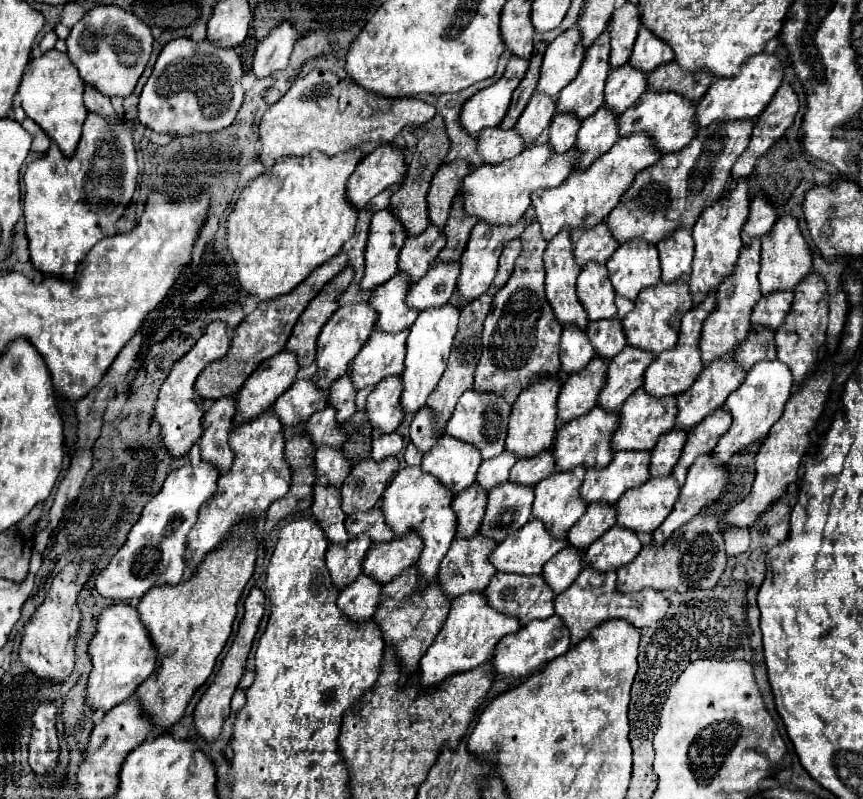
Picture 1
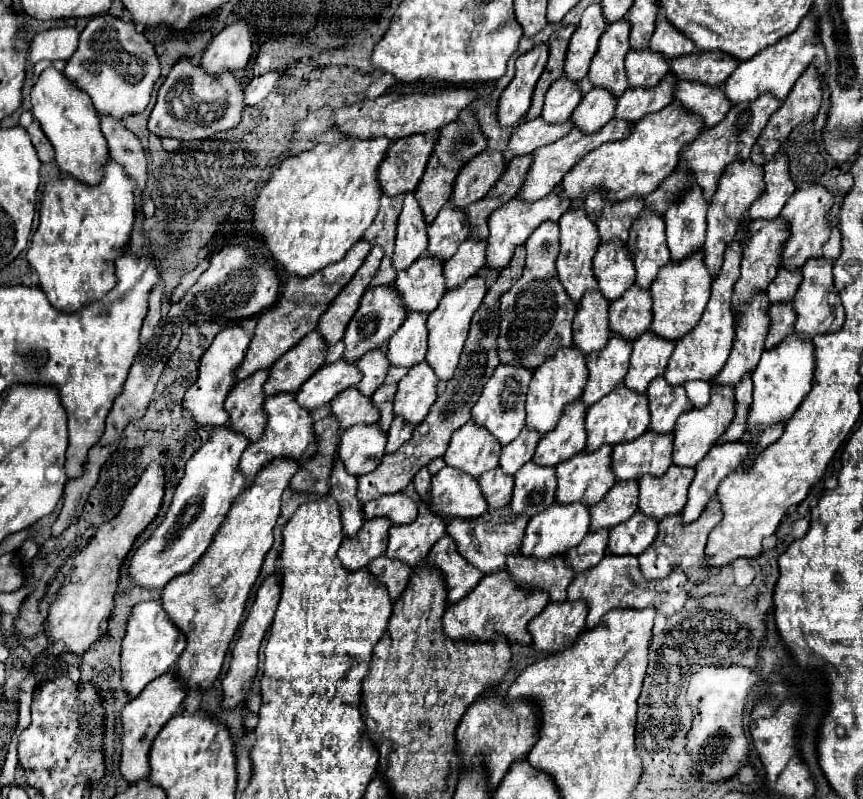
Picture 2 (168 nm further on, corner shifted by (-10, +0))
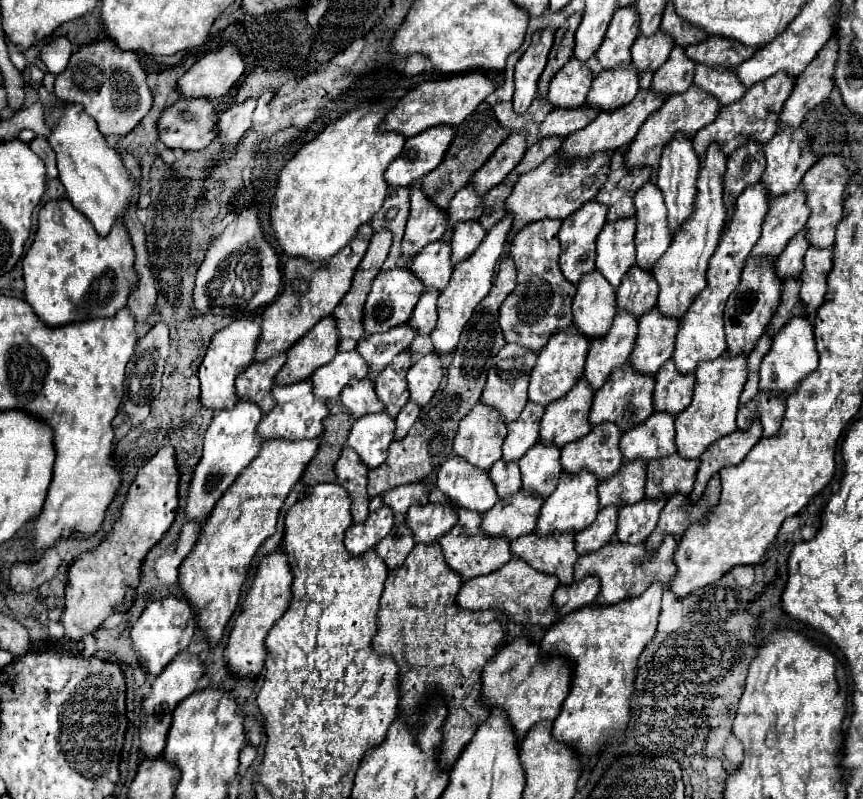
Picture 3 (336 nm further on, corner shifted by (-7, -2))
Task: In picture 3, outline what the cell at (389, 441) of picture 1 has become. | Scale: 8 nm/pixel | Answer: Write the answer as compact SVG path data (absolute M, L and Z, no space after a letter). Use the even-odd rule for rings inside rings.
M411 400L403 406L403 410L399 412L399 416L395 418L395 422L397 422L395 440L399 440L399 438L407 436L409 428L415 424L415 420L417 420L417 416L419 416L419 410L421 410L421 408L419 408L415 402L411 402Z

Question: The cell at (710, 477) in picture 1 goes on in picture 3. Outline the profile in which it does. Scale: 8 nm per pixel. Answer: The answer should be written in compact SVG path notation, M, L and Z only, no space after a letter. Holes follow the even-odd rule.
M755 420L747 430L735 430L733 434L723 436L719 442L711 444L703 456L701 456L701 468L697 472L695 488L691 492L691 500L699 500L703 494L709 478L717 474L723 466L735 466L741 464L743 458L751 452L751 448L761 440L763 428L761 422Z

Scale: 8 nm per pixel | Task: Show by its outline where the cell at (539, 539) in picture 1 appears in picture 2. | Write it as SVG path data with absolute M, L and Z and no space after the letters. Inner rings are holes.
M554 502L554 506L546 510L546 514L538 514L538 518L528 522L520 554L538 560L550 560L552 556L562 556L564 552L580 544L580 540L588 534L588 524L590 514L586 506L558 506L558 502Z

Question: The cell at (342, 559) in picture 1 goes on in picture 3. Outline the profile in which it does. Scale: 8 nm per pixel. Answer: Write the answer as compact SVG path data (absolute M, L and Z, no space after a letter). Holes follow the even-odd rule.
M383 506L367 516L361 524L351 524L345 534L345 548L351 554L363 554L371 550L393 526L393 512L389 506Z

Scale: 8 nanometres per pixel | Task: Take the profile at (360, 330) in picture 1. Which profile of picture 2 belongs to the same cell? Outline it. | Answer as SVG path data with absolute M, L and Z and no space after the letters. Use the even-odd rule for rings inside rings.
M376 286L374 290L364 292L360 306L358 306L354 318L350 320L350 324L346 326L346 332L342 338L342 342L346 346L342 360L352 364L352 362L358 362L364 354L384 346L388 342L388 338L394 334L394 330L398 330L398 326L402 324L404 318L406 318L406 314L402 314L402 306L398 306L398 298L394 298L394 286Z

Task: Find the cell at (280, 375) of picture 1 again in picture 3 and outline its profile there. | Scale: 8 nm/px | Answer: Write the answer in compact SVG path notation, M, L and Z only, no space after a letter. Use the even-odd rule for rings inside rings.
M327 316L307 332L293 348L287 350L285 368L277 374L275 384L289 384L287 372L291 372L291 382L307 380L319 366L333 360L339 346L339 334L335 328L335 318Z

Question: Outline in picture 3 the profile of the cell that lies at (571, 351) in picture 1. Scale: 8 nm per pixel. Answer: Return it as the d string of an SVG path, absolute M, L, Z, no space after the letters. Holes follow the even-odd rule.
M599 270L585 274L579 280L573 298L573 324L587 338L603 336L603 332L609 332L617 314L615 298L615 288L599 274Z

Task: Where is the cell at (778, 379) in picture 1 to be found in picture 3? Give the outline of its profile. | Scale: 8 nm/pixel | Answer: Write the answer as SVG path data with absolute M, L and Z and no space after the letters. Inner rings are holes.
M791 318L773 338L769 354L761 362L761 382L759 390L765 394L791 394L795 392L799 380L817 368L817 350L813 338L813 324L807 318Z

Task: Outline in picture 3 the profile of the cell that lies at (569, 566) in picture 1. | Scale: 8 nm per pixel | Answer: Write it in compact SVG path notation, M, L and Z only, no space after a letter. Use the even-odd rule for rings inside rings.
M601 508L599 516L591 526L587 526L583 532L575 536L577 542L577 554L589 554L599 550L603 544L611 542L611 536L617 530L617 508Z

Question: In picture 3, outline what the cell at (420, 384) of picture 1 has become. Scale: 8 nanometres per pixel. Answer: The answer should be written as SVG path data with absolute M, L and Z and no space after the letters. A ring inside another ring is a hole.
M505 216L503 220L499 220L499 224L495 224L487 236L483 238L483 242L479 244L479 248L463 262L455 264L455 270L451 274L451 280L447 284L447 288L439 294L439 302L437 302L437 310L439 310L439 320L437 320L437 326L435 330L431 332L431 340L433 340L433 346L435 346L435 352L439 356L445 356L449 350L453 350L459 342L459 336L461 336L461 330L465 328L467 320L471 318L475 306L487 296L489 288L493 286L493 274L495 274L495 266L505 250L505 242L509 238L509 232L511 232L511 224L513 224L513 218L511 216Z

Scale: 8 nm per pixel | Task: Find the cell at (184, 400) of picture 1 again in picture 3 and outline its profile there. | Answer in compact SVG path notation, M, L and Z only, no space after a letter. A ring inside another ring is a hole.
M235 320L213 336L211 346L207 348L207 354L199 366L201 404L207 404L207 408L211 410L223 410L223 408L231 408L233 404L237 404L239 398L235 390L235 378L239 376L239 372L243 372L243 368L247 368L253 362L259 334L261 334L261 326L257 322Z

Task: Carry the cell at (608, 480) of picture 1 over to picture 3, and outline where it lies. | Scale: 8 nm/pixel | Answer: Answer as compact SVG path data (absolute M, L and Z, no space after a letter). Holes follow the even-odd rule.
M653 412L643 424L623 432L619 446L625 460L643 458L649 462L677 452L673 420L667 412Z

